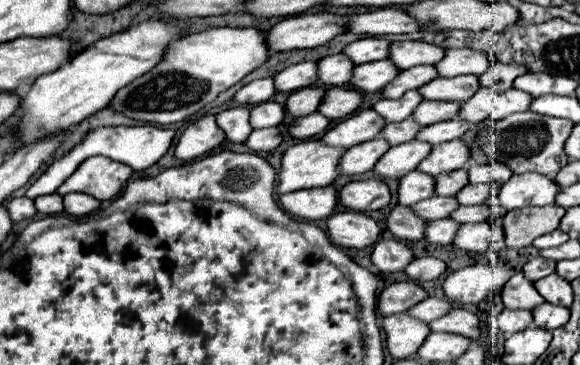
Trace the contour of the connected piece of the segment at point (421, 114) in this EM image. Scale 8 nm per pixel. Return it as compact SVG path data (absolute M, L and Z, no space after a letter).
M422 100L422 104L418 104L418 108L414 110L412 118L418 120L418 124L422 124L422 126L430 126L434 122L456 118L458 110L460 110L458 102L430 102L430 100Z

